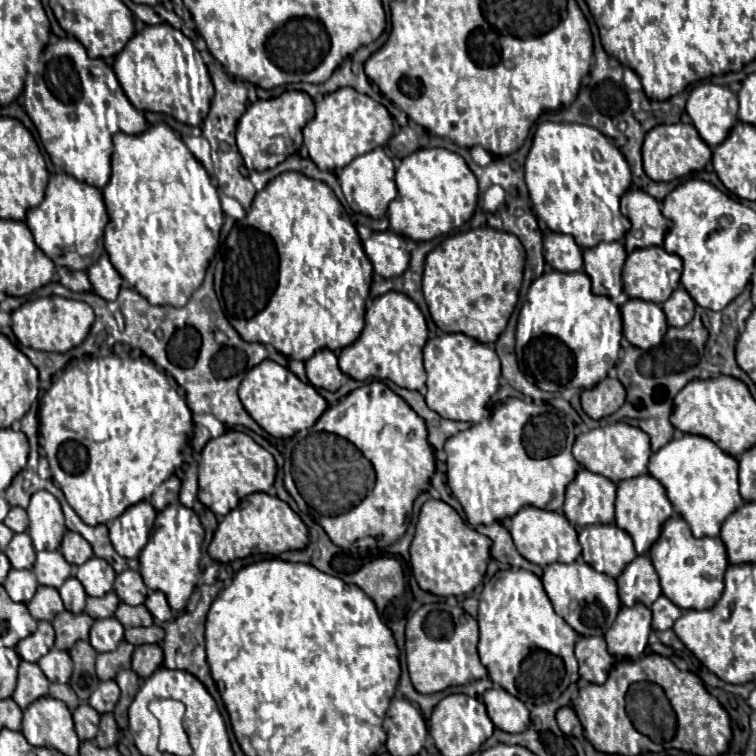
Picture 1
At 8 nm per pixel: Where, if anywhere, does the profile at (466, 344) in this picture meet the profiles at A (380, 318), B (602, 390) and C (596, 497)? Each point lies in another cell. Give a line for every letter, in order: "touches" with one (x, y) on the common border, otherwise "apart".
A: touches (423, 356)
B: apart
C: apart

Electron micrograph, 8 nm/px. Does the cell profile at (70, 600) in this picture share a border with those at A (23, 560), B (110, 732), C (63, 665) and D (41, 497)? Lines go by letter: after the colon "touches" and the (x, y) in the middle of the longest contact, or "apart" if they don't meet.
A: apart
B: apart
C: apart
D: apart

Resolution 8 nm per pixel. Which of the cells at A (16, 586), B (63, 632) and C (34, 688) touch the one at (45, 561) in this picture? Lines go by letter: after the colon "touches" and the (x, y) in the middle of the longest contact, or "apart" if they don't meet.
A: touches (36, 578)
B: apart
C: apart

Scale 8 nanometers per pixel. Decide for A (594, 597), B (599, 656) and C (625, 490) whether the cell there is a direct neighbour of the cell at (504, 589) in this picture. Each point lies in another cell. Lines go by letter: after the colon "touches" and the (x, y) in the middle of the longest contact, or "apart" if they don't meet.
A: touches (555, 610)
B: touches (576, 657)
C: apart

